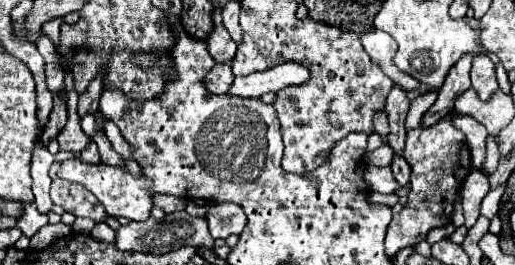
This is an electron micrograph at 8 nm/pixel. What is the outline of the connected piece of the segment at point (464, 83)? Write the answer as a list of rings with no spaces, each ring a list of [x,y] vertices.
[[[462,56],[452,70],[448,72],[442,88],[438,90],[438,100],[434,102],[434,106],[424,114],[422,124],[420,126],[434,126],[440,118],[444,118],[452,108],[454,108],[454,100],[470,88],[470,66],[472,66],[472,56]]]

